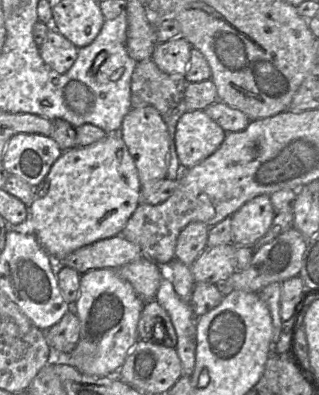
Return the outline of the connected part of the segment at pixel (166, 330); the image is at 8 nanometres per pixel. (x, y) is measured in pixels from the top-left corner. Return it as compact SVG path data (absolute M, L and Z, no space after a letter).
M154 299L145 302L138 321L139 340L175 348L177 335L165 309Z

